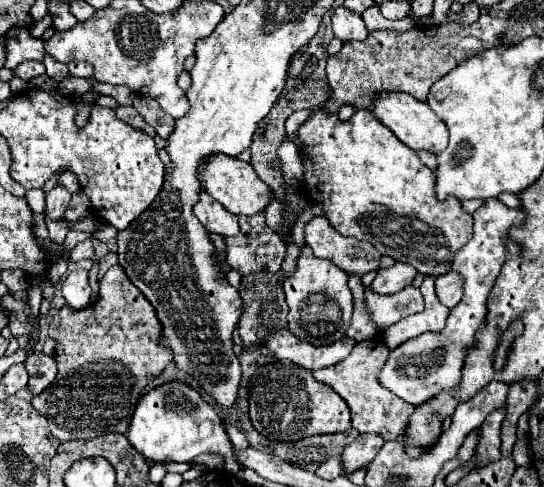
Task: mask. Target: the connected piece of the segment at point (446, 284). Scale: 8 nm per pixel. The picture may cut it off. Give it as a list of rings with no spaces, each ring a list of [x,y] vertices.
[[[454,270],[438,276],[436,278],[436,294],[442,304],[446,304],[448,308],[454,308],[462,298],[462,278]]]

